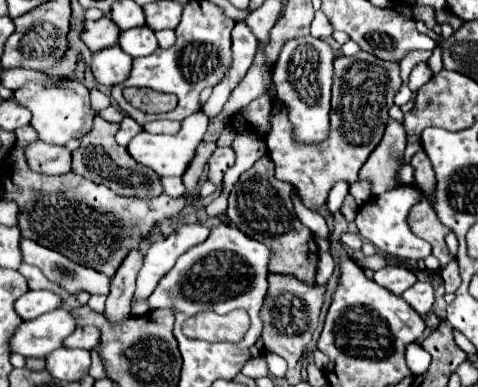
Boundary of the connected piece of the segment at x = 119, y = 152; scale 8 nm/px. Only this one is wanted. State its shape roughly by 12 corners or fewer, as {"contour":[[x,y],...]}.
{"contour":[[97,115],[71,171],[123,197],[157,197],[159,175]]}

